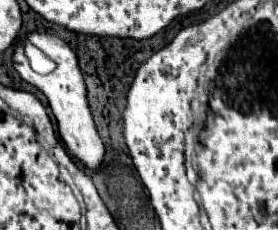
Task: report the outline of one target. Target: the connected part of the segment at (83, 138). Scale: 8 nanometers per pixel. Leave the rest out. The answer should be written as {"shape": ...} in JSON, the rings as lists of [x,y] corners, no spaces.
{"shape":[[[31,32],[31,34],[27,34],[27,40],[33,46],[37,46],[39,50],[43,50],[57,64],[57,68],[55,68],[55,72],[51,72],[47,76],[41,76],[41,74],[35,74],[35,72],[19,72],[19,76],[27,84],[39,88],[47,96],[49,106],[53,110],[53,116],[57,118],[59,136],[65,142],[67,150],[73,156],[77,156],[87,168],[91,168],[91,170],[101,168],[105,148],[103,148],[103,142],[101,142],[101,138],[99,138],[99,134],[95,130],[95,124],[93,124],[93,116],[91,116],[89,102],[87,102],[87,88],[85,88],[85,80],[83,80],[83,74],[81,74],[75,50],[65,40],[61,40],[59,36]]]}

